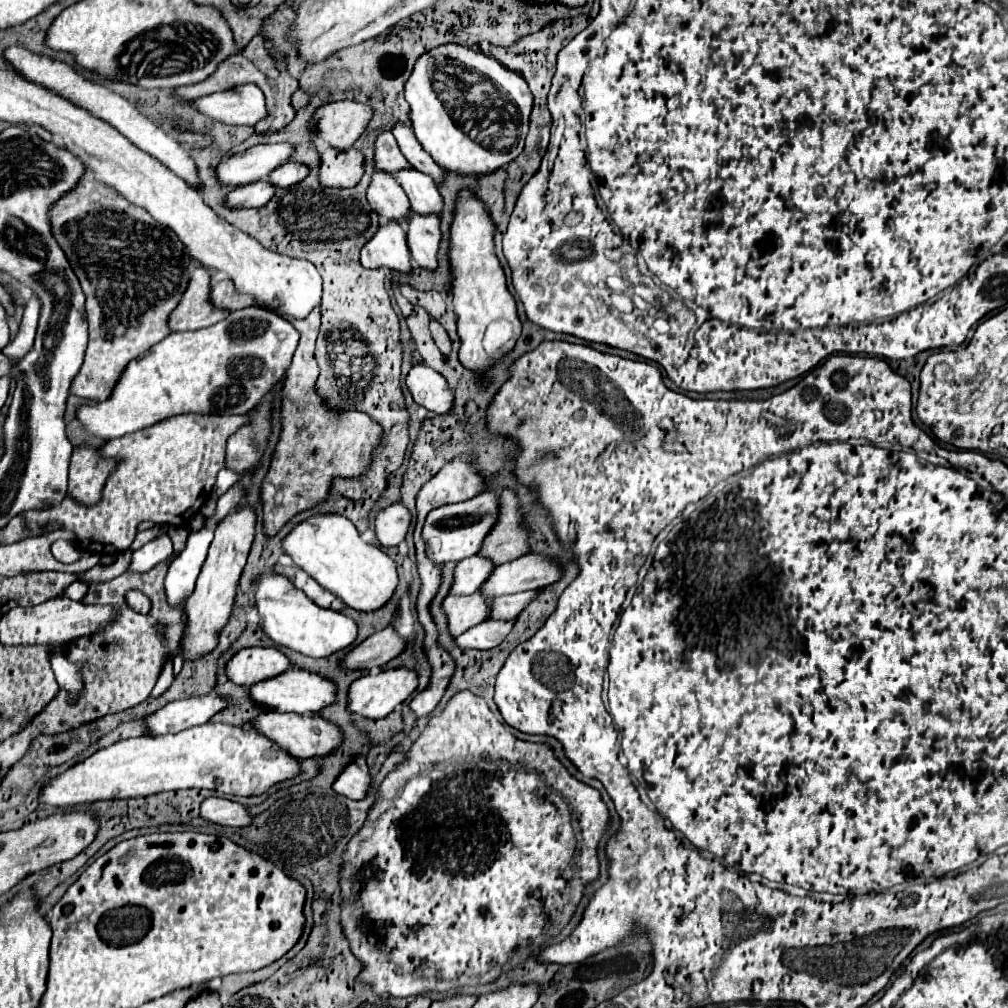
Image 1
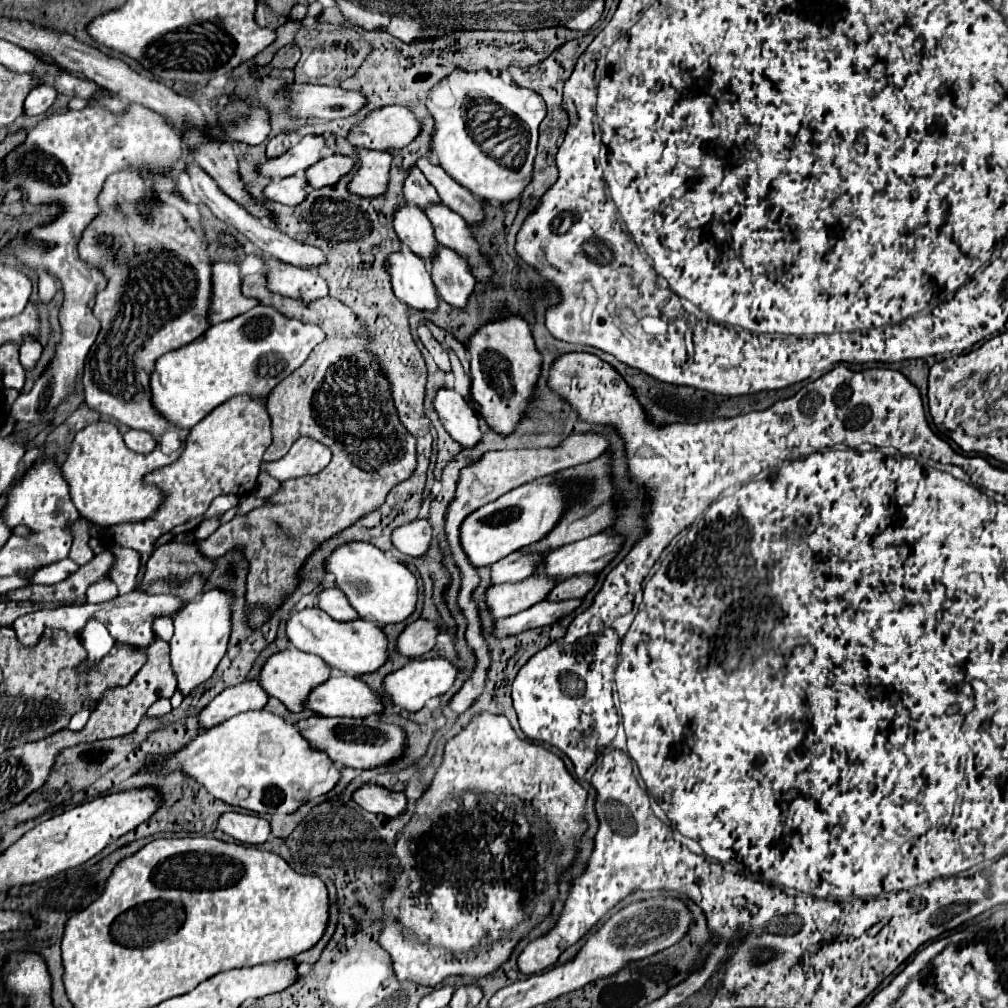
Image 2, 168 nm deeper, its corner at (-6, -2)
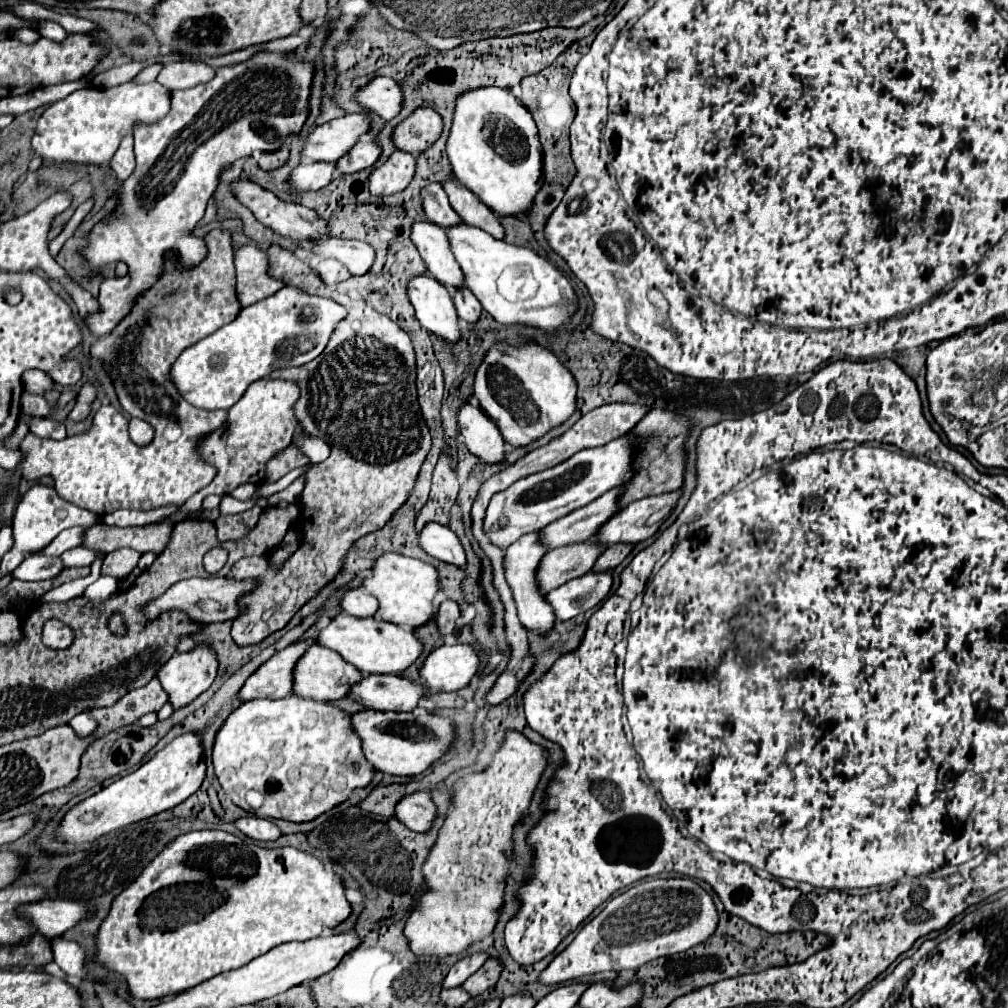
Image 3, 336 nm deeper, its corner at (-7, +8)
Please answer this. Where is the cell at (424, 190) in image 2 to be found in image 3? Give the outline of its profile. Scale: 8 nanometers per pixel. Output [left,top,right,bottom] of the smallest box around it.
[423,184,461,228]

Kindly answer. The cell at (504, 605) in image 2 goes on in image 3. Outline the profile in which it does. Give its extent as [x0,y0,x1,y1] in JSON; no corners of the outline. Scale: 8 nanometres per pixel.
[537,540,603,594]

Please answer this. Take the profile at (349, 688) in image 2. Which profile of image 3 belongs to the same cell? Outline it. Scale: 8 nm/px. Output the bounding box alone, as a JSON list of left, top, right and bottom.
[349,674,429,712]

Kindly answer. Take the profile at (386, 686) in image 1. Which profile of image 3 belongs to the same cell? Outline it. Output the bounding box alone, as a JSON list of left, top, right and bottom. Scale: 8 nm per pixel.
[421,644,479,692]

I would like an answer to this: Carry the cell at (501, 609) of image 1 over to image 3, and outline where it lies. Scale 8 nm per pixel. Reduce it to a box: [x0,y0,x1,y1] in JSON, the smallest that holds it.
[593,544,633,572]

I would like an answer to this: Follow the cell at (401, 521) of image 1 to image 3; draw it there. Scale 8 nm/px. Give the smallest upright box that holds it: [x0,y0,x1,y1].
[421,522,467,568]

